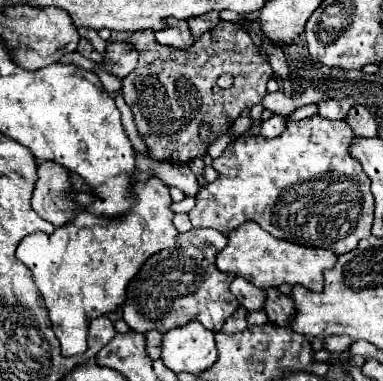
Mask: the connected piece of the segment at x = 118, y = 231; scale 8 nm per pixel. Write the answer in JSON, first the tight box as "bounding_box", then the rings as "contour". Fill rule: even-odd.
{"bounding_box":[16,176,178,356],"contour":[[[152,176],[146,184],[134,186],[134,198],[134,210],[122,218],[96,218],[80,208],[72,224],[56,228],[50,236],[28,234],[16,250],[16,256],[32,270],[36,286],[44,296],[64,356],[86,352],[90,322],[126,304],[126,288],[150,256],[178,246],[168,186]]]}

